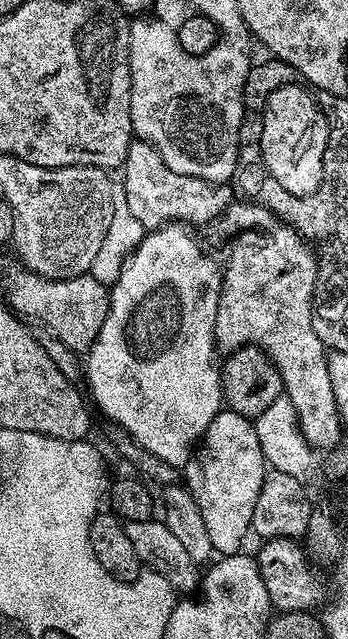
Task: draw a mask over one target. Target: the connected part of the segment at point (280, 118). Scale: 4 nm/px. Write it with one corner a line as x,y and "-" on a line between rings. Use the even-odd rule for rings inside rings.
301,84
273,88
264,105
260,127
259,158
282,189
292,196
308,196
320,185
325,149
329,139
328,122
315,96

